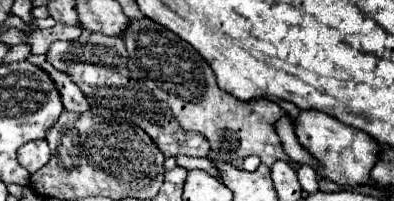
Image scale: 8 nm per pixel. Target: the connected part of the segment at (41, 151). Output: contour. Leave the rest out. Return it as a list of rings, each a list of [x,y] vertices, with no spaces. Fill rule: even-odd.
[[[32,140],[18,148],[16,158],[18,158],[20,166],[24,166],[30,174],[34,174],[50,160],[50,148],[48,148],[46,140]]]

